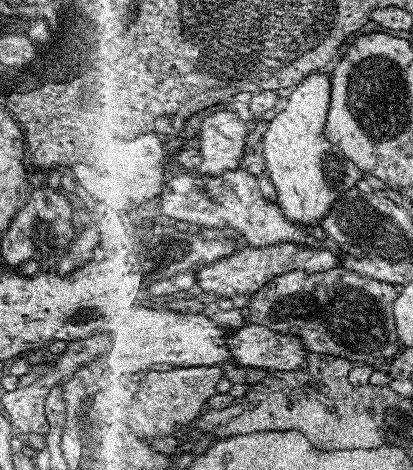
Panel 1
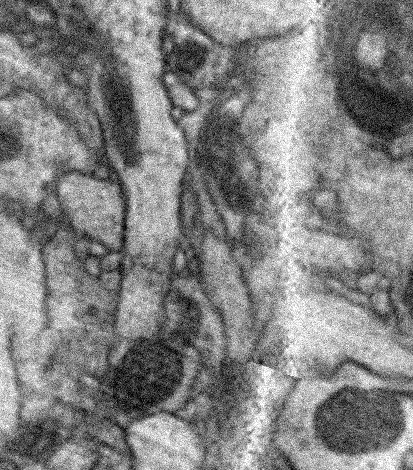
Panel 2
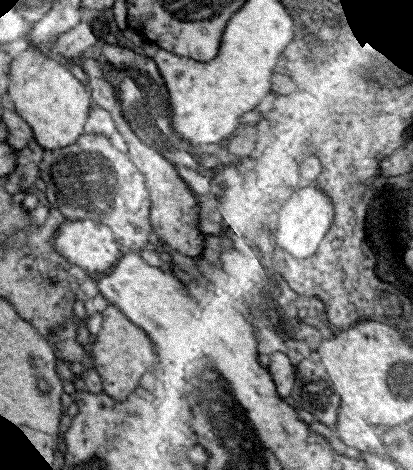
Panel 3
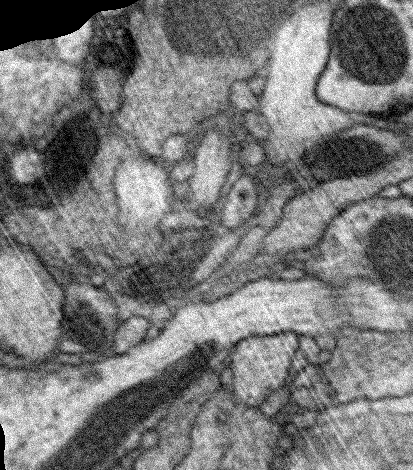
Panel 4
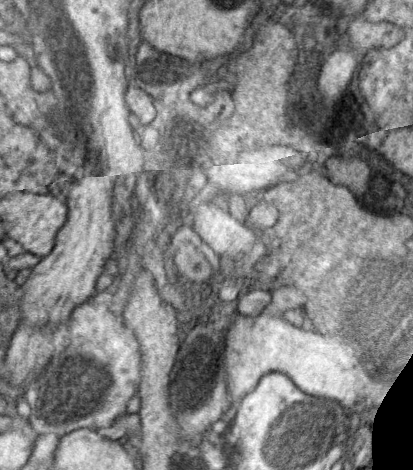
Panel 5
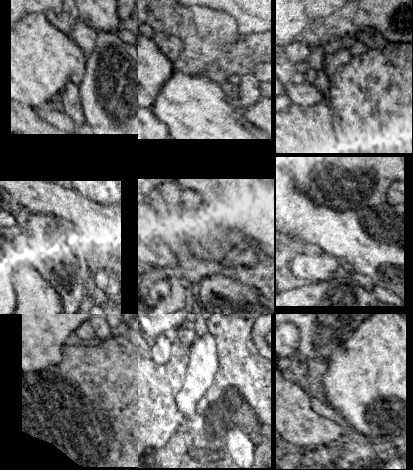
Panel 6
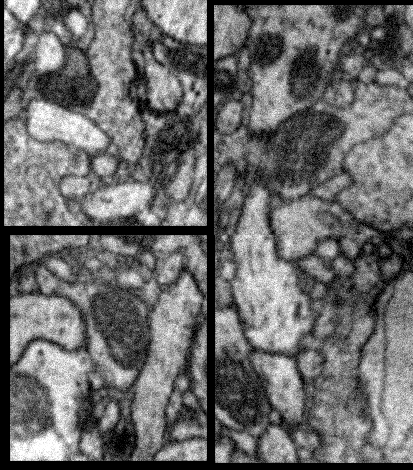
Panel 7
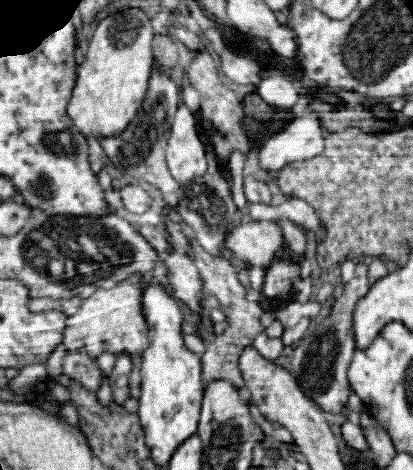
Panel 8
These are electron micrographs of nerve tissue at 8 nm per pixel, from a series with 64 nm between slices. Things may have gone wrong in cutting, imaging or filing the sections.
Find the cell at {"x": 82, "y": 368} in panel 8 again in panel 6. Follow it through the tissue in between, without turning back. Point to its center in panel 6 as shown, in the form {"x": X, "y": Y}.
{"x": 305, "y": 93}

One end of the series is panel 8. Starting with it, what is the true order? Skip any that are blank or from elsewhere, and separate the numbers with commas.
8, 7, 6, 5, 4, 3, 2, 1

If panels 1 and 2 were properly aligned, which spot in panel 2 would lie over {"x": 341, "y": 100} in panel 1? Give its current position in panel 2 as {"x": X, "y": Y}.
{"x": 384, "y": 383}

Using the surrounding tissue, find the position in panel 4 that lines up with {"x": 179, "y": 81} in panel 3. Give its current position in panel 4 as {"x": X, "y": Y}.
{"x": 329, "y": 128}

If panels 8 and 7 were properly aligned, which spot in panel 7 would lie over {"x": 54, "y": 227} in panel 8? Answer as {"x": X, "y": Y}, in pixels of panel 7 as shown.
{"x": 305, "y": 117}

